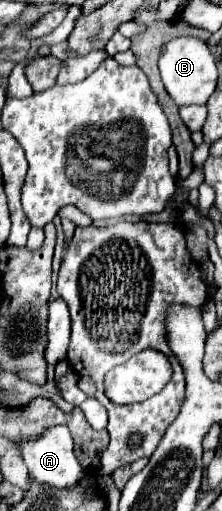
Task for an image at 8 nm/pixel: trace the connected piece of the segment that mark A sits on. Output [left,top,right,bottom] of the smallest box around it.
[20,426,84,488]

